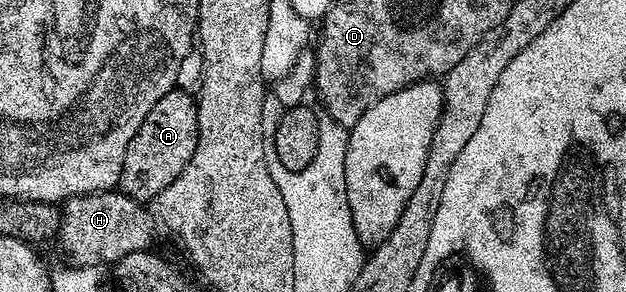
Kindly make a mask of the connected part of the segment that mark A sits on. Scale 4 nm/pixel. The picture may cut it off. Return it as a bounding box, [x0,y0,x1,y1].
[118,87,198,202]

